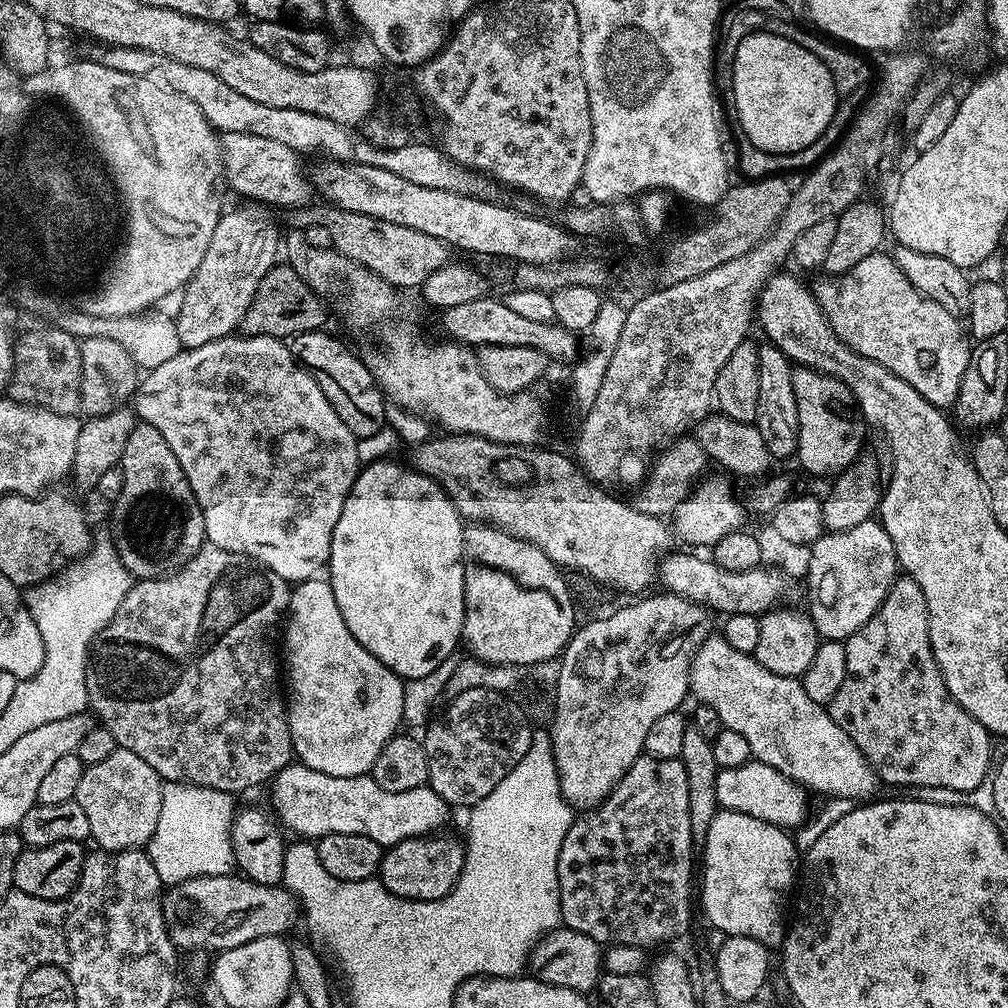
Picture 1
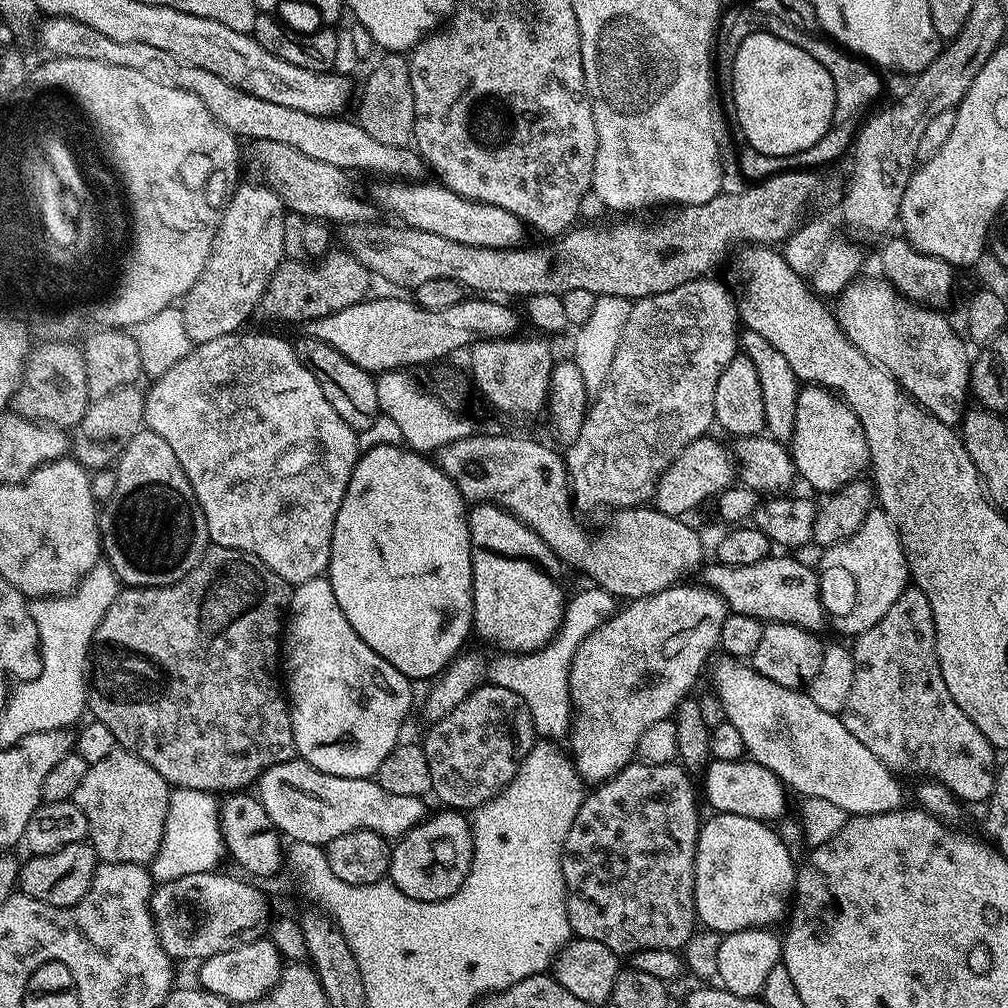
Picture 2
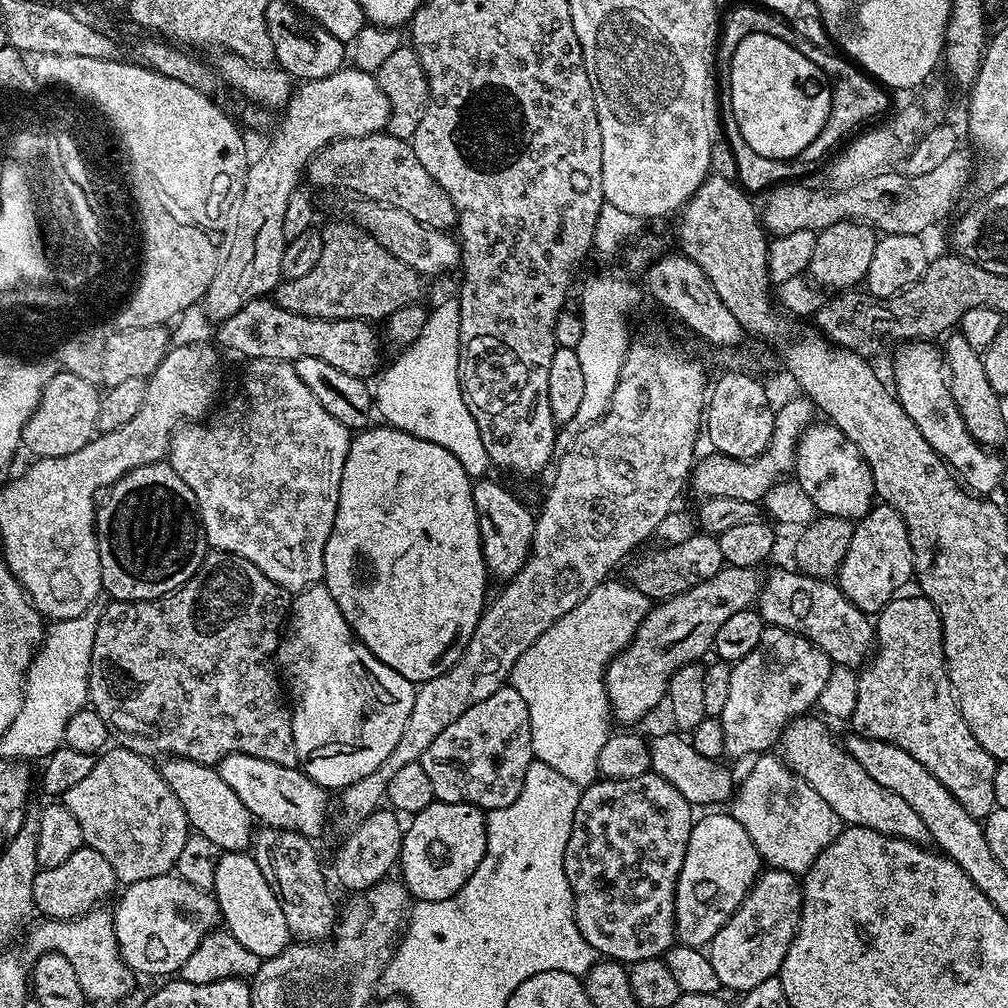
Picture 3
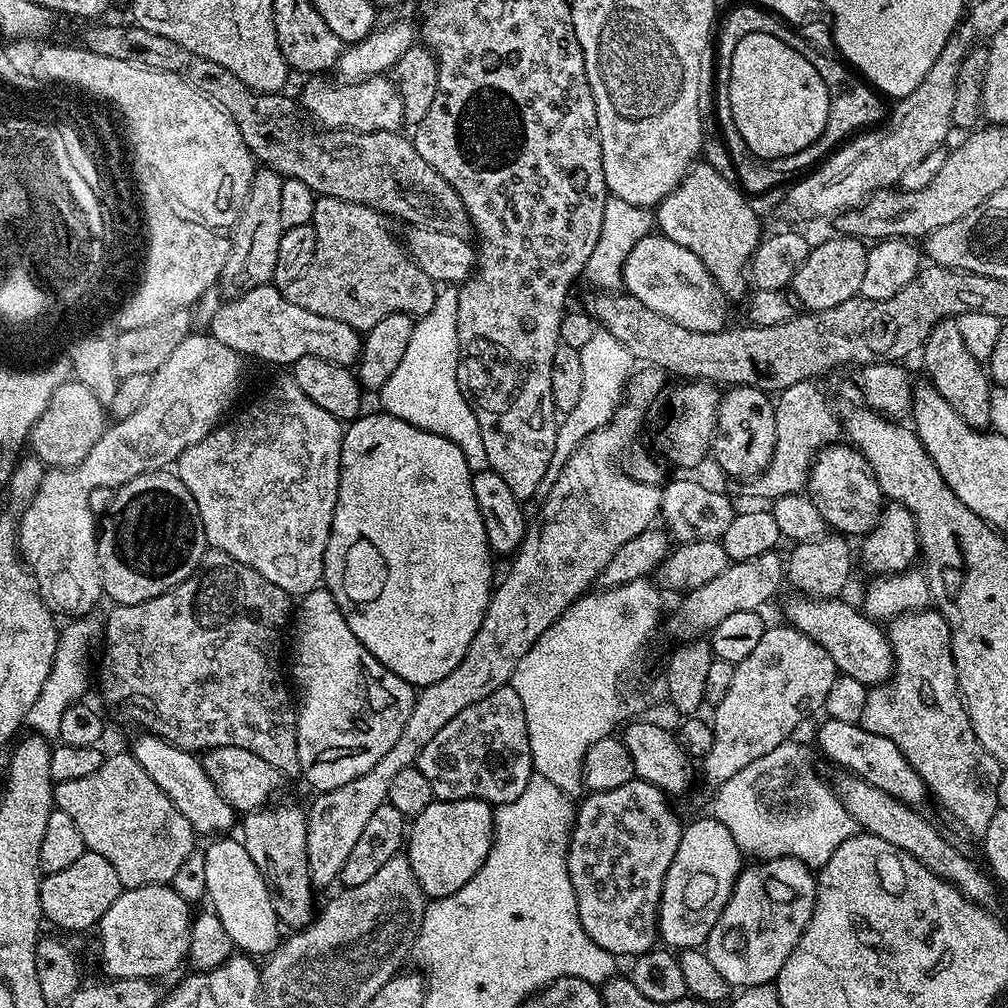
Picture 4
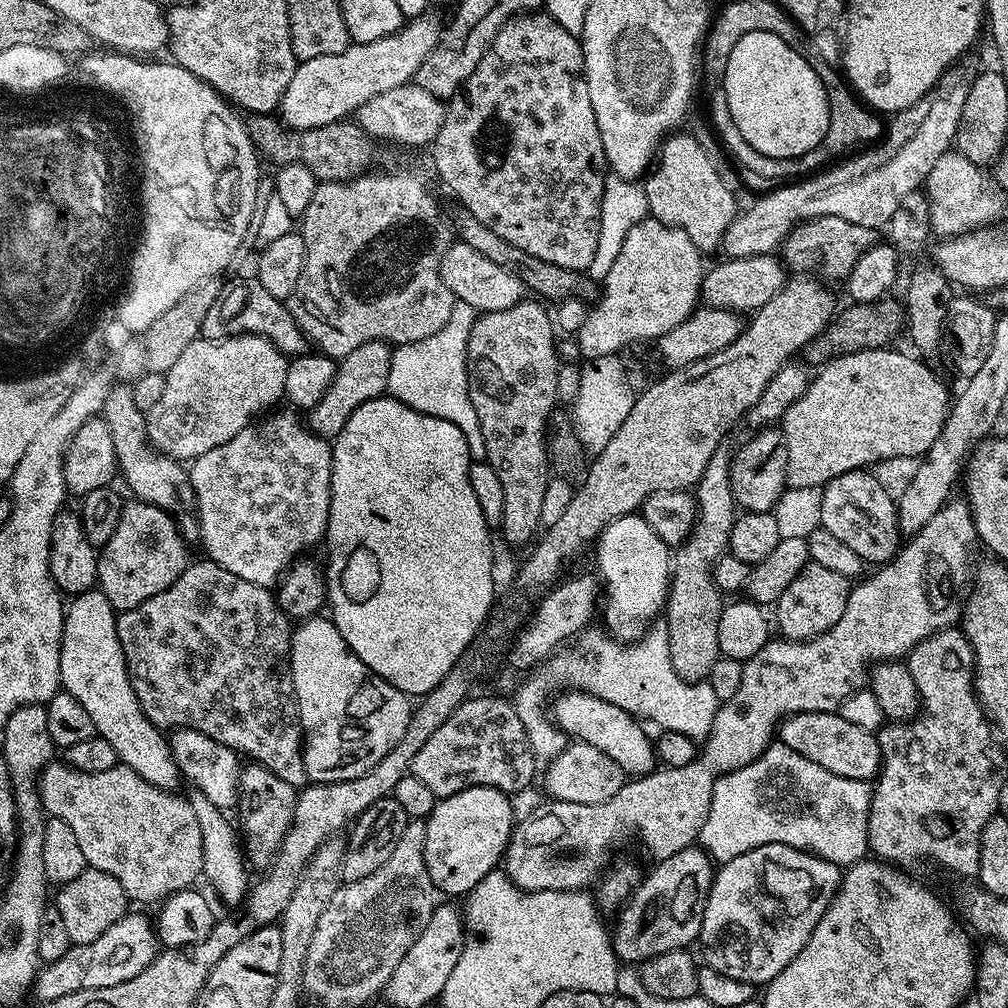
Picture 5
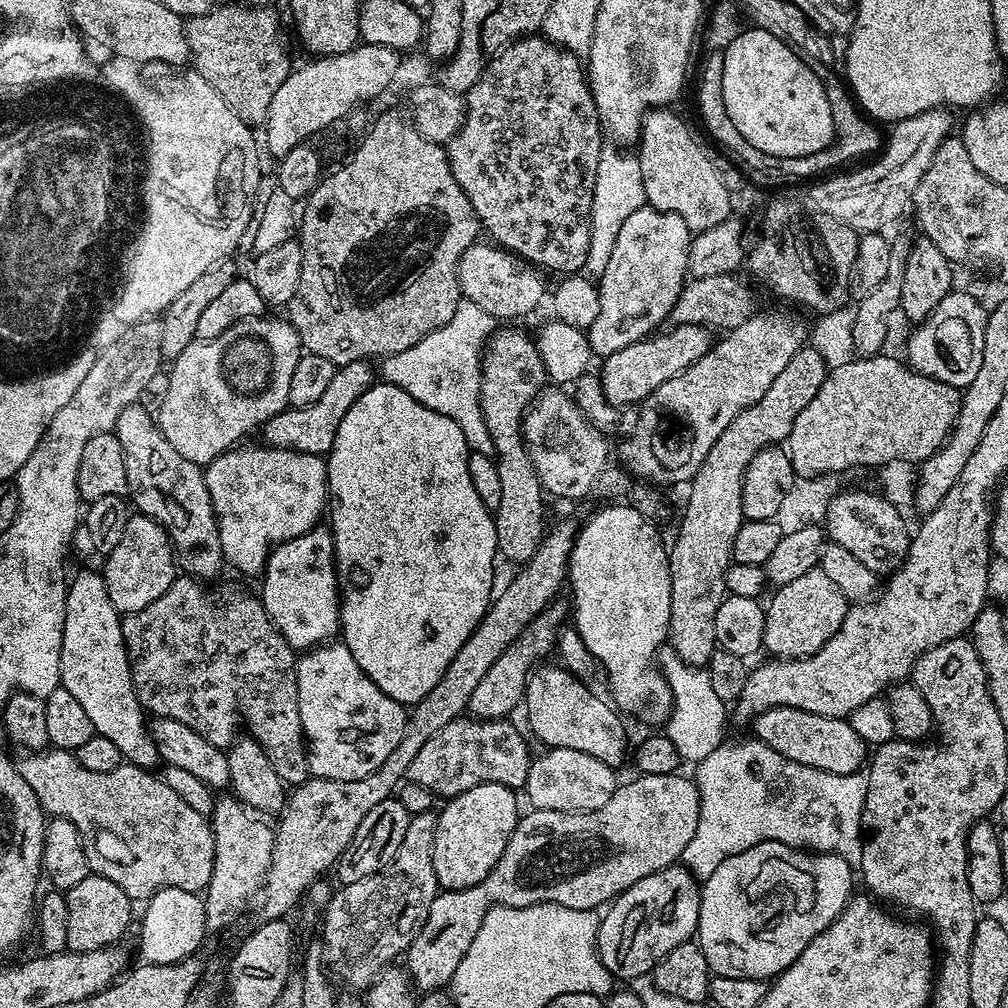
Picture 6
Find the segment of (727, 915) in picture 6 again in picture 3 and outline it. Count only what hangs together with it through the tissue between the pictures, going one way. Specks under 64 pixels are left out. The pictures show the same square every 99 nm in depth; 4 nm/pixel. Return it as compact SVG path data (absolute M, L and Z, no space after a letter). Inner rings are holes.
M772 868L759 877L747 899L722 930L714 934L706 948L707 958L725 989L733 988L737 994L743 994L758 986L758 982L766 982L766 978L779 973L786 950L790 950L790 942L800 925L801 899L802 884L793 873Z

